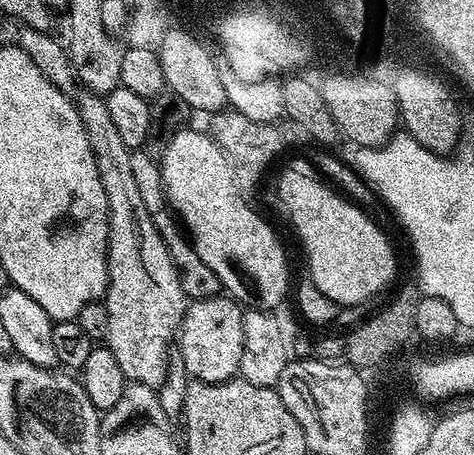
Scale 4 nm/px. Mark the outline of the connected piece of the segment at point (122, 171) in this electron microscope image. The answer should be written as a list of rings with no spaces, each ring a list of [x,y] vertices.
[[[80,92],[74,97],[76,110],[86,127],[86,139],[90,139],[90,151],[94,151],[94,163],[98,163],[98,175],[108,204],[108,290],[102,298],[109,315],[106,346],[118,359],[128,383],[159,390],[168,374],[168,348],[171,345],[173,348],[174,338],[184,321],[186,298],[174,259],[170,259],[170,251],[162,235],[158,235],[150,211],[142,204],[130,164],[133,150],[122,143],[110,119],[110,111],[106,111],[104,97]]]

